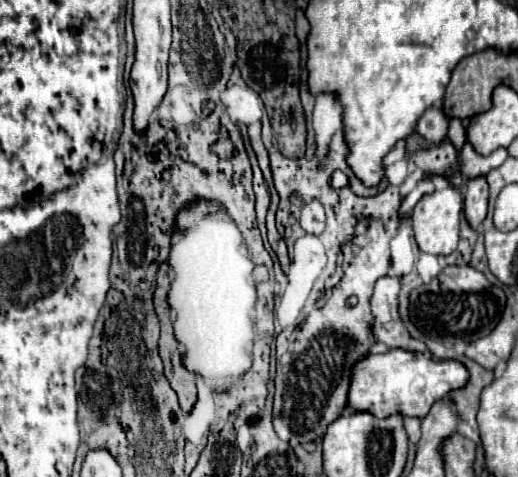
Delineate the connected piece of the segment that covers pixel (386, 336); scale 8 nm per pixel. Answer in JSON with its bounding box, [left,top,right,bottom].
[371,277,425,351]

